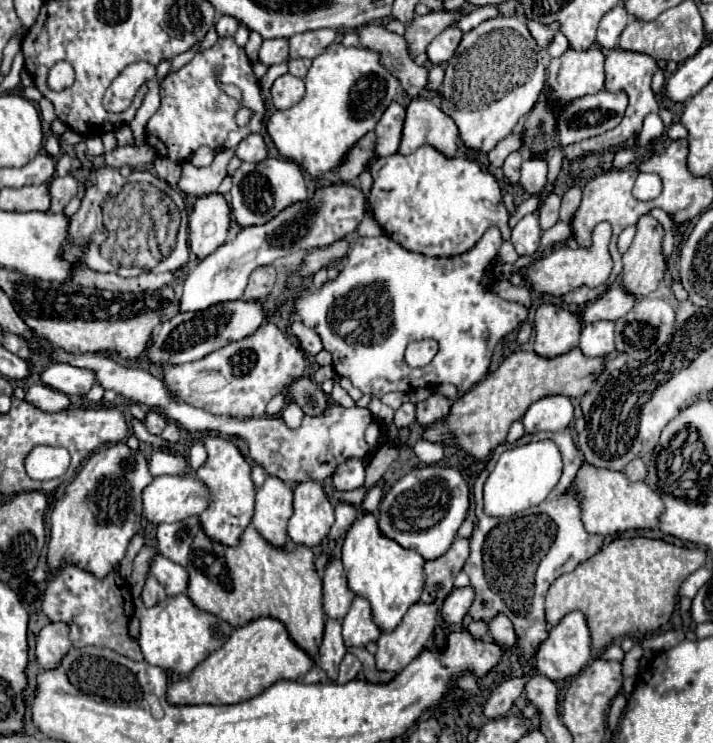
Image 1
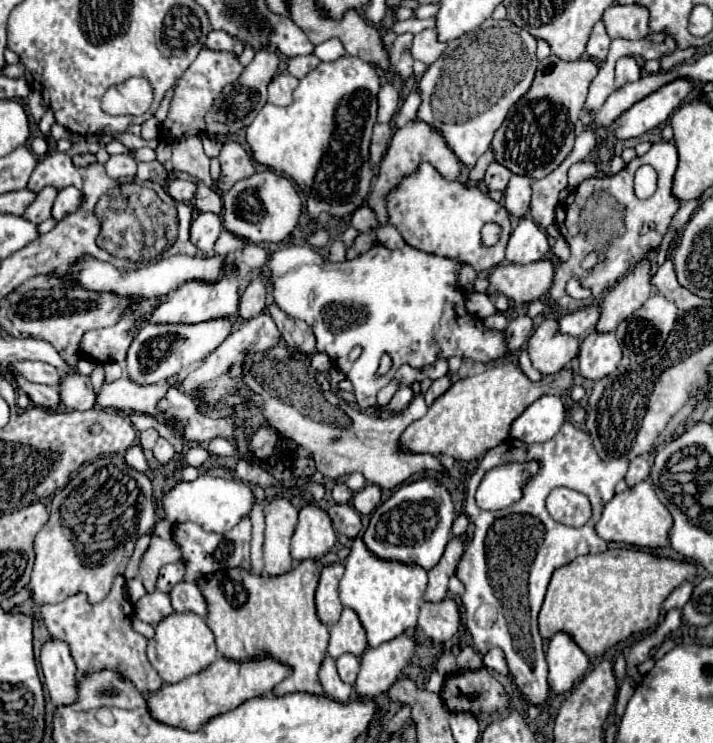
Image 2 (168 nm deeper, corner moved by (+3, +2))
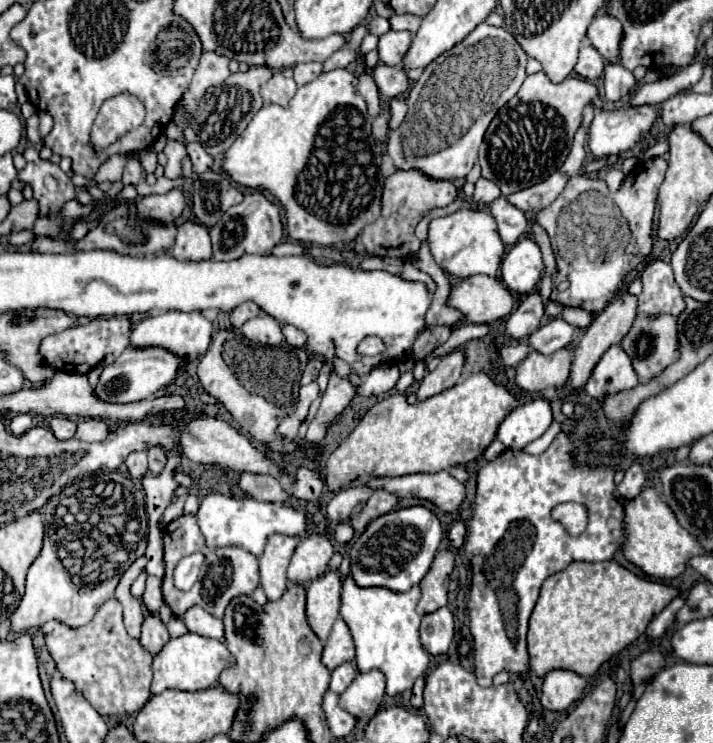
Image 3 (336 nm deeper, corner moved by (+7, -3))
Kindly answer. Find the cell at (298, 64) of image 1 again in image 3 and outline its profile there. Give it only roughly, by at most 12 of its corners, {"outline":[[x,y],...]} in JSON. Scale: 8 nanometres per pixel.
{"outline":[[298,63],[294,81],[306,85],[322,73],[322,63]]}

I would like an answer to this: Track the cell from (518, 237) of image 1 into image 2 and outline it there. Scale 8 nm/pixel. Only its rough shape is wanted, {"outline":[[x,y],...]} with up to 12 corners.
{"outline":[[526,216],[510,234],[506,260],[532,264],[550,244]]}

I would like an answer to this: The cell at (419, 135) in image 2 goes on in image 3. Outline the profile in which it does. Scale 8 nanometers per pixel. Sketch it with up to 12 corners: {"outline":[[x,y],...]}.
{"outline":[[394,169],[380,217],[360,241],[372,255],[412,257],[422,215],[452,203],[452,181]]}

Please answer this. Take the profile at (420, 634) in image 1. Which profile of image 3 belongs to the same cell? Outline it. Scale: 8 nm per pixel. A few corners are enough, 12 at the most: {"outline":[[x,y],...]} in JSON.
{"outline":[[358,673],[340,707],[370,719],[384,699],[384,673]]}

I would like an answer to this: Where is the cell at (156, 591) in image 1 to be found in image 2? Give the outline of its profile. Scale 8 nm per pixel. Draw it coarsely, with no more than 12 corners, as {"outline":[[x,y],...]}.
{"outline":[[148,592],[134,614],[156,626],[174,612],[170,596]]}

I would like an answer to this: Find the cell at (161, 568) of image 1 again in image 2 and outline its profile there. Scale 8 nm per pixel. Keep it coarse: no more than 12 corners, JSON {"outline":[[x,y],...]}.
{"outline":[[178,582],[170,598],[176,612],[208,614],[196,584]]}

